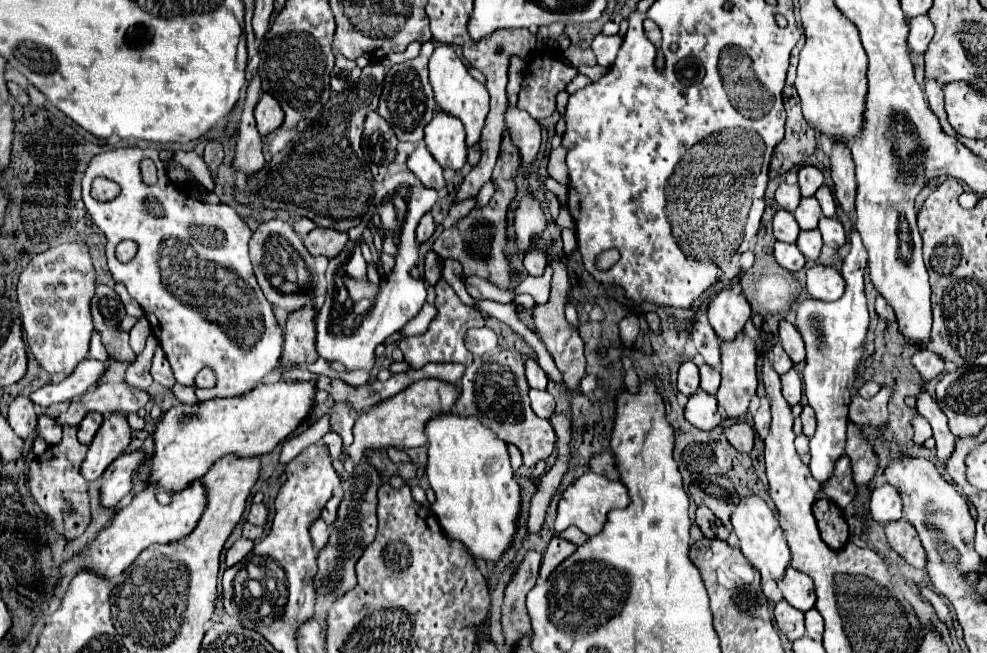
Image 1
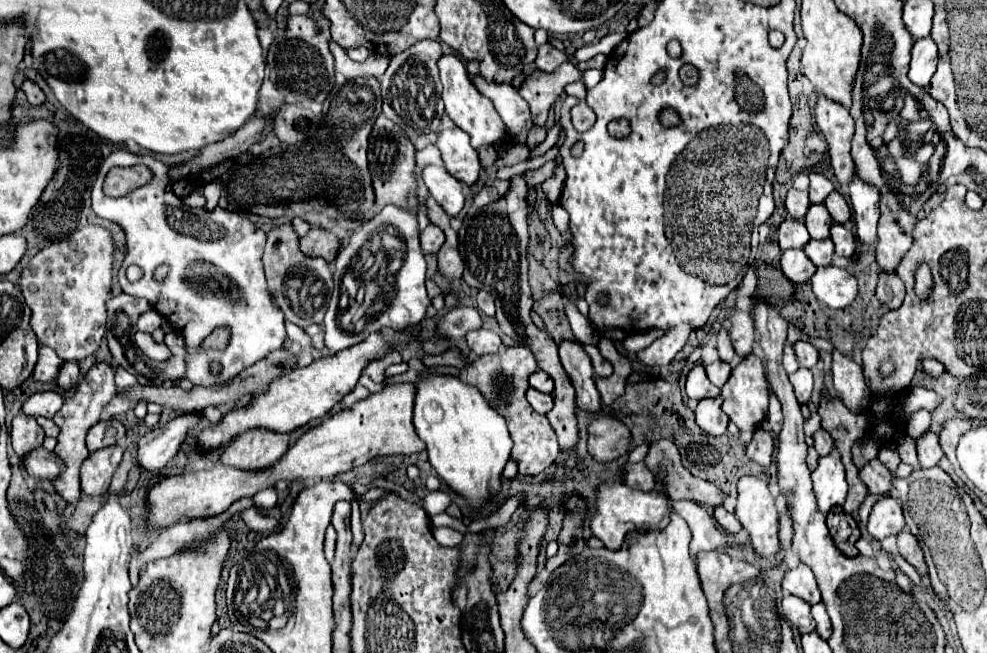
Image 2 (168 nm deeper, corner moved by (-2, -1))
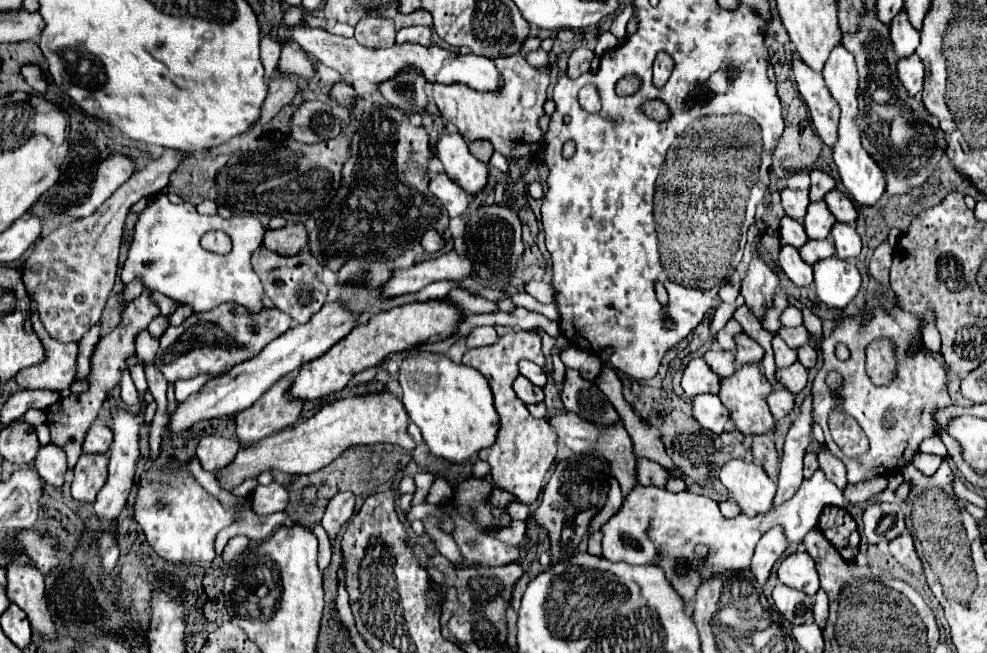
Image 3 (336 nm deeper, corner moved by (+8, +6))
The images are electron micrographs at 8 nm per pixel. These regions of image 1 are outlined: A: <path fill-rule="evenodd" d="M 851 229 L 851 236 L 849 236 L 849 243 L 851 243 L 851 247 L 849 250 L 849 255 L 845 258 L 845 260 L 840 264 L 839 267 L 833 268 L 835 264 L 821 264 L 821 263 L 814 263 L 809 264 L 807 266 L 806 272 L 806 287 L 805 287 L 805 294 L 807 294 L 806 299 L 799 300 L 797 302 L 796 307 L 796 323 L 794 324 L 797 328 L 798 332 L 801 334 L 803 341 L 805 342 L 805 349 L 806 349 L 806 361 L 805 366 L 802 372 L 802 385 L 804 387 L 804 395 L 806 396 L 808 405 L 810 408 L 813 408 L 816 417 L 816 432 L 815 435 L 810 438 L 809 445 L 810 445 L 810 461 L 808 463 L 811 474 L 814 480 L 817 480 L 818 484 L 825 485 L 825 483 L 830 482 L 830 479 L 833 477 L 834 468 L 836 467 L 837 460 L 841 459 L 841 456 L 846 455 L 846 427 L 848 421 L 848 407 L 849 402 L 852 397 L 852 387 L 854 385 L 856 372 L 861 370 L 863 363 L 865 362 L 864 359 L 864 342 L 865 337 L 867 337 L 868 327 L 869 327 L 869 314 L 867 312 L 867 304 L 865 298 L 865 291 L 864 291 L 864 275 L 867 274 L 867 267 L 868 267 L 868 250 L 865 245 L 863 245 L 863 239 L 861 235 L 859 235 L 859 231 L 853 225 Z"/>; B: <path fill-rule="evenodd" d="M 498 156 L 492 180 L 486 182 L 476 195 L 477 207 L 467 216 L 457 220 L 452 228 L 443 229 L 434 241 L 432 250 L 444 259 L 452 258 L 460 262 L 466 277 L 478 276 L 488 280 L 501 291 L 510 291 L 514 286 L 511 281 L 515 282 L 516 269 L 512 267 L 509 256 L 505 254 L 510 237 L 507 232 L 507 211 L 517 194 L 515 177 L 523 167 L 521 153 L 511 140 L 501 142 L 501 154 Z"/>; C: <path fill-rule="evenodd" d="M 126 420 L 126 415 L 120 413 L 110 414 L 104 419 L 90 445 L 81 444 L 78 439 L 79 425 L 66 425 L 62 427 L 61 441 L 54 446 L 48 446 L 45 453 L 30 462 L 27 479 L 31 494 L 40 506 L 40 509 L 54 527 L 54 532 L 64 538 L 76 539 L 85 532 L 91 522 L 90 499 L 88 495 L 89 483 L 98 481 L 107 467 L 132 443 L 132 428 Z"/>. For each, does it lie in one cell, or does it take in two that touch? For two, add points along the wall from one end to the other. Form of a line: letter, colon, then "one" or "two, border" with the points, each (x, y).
A: two, border (839, 267), (845, 283), (840, 297), (825, 301), (808, 296)
B: two, border (491, 181), (494, 183), (494, 193), (486, 204), (477, 207)
C: two, border (88, 445), (79, 470), (89, 482)

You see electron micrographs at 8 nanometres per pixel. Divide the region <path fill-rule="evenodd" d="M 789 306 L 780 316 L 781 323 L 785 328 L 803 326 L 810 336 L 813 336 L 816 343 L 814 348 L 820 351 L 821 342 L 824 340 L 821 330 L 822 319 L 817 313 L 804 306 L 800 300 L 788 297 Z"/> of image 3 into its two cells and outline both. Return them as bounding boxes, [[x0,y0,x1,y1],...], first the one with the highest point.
[[788,297,824,351],[780,304,803,328]]

